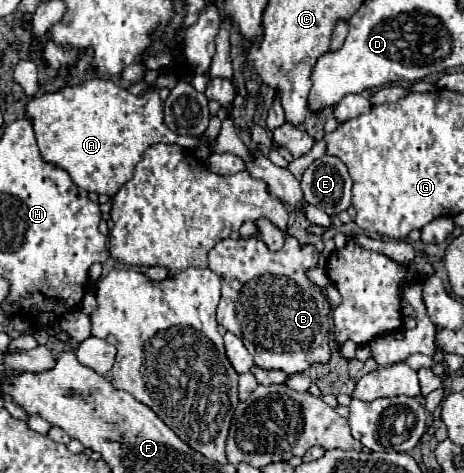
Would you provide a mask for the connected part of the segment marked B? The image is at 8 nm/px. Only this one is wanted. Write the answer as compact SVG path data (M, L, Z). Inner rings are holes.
M257 237L249 239L223 239L209 251L209 269L221 279L221 303L217 307L217 321L237 335L247 351L253 355L255 365L261 369L281 369L287 373L301 373L313 363L329 361L329 299L325 291L311 283L305 277L305 271L315 267L319 259L319 251L313 245L301 247L295 237L285 239L281 251L273 253L265 247L265 243Z

